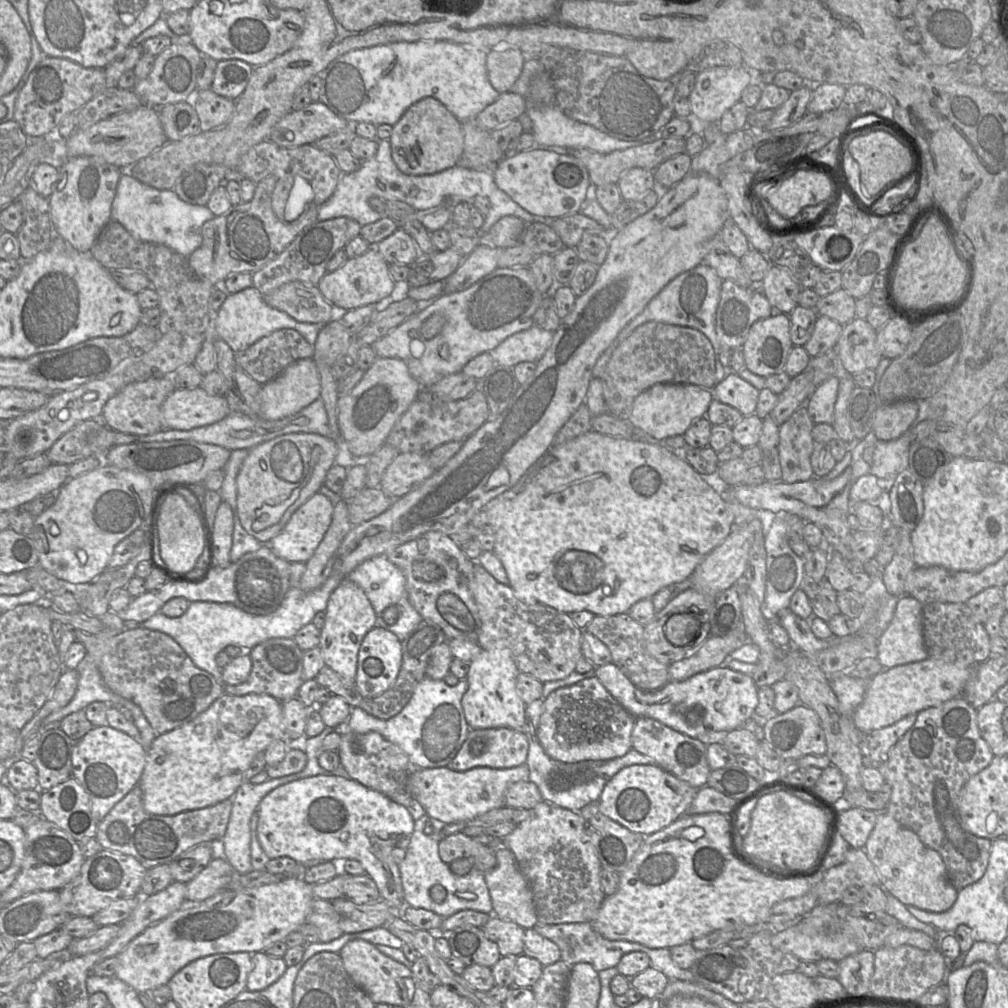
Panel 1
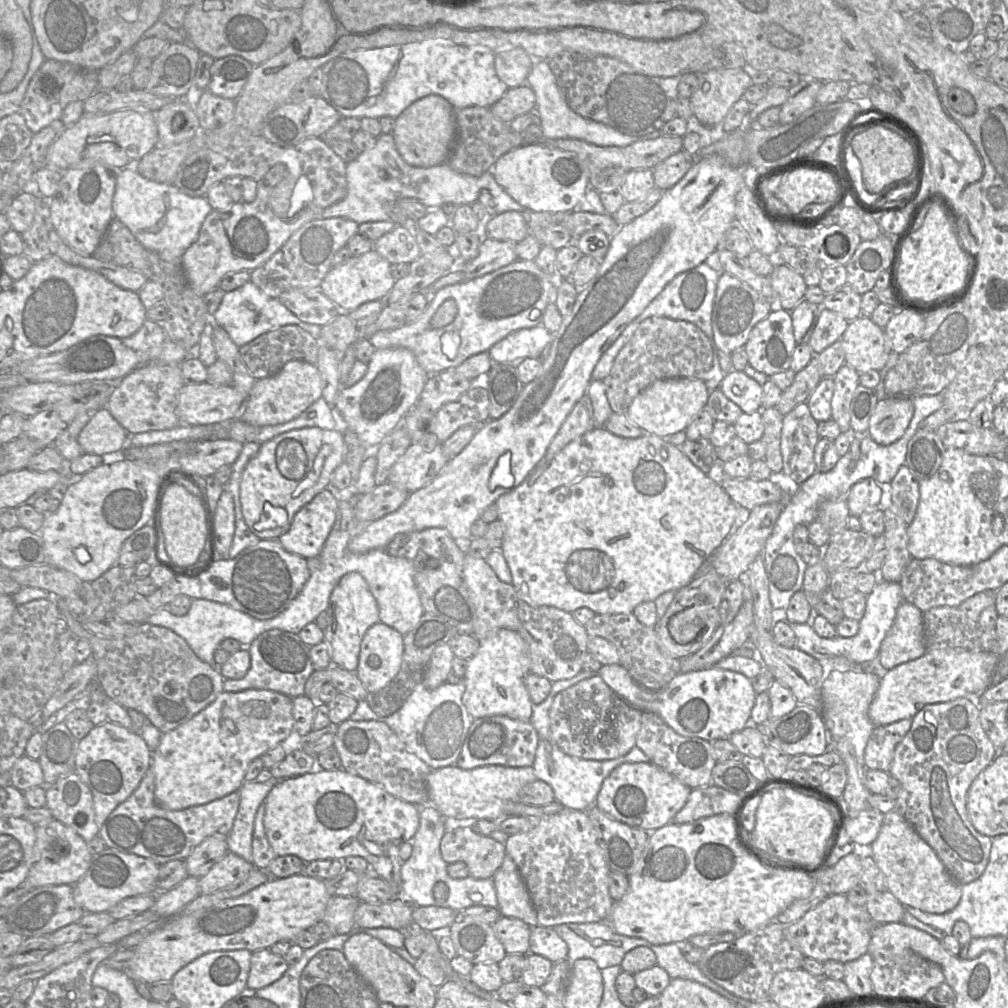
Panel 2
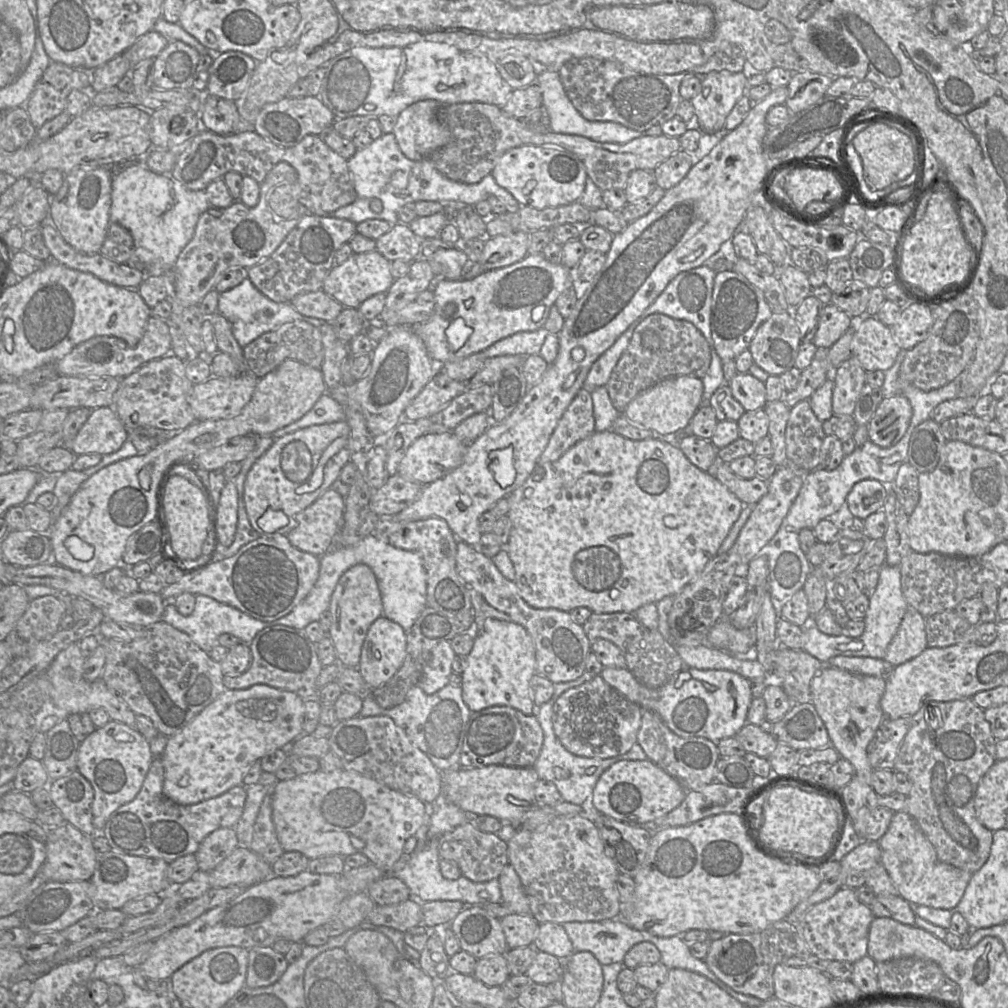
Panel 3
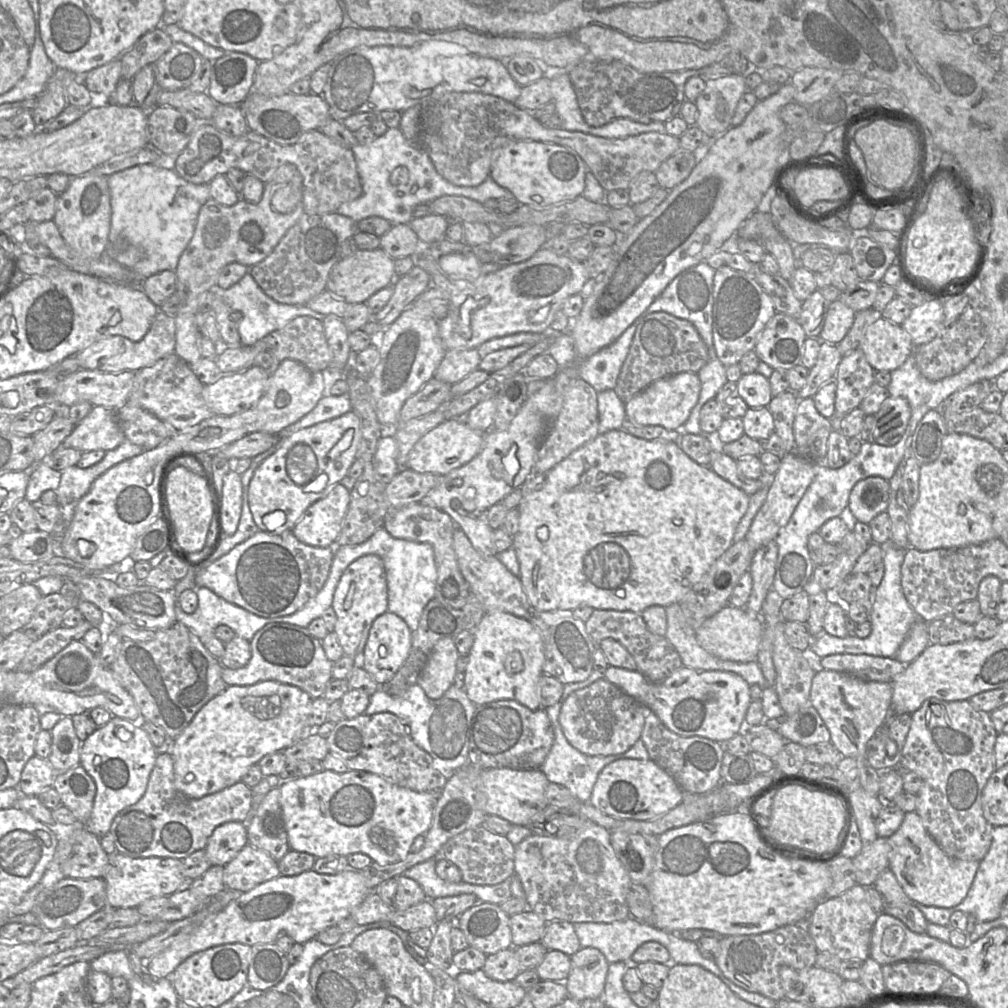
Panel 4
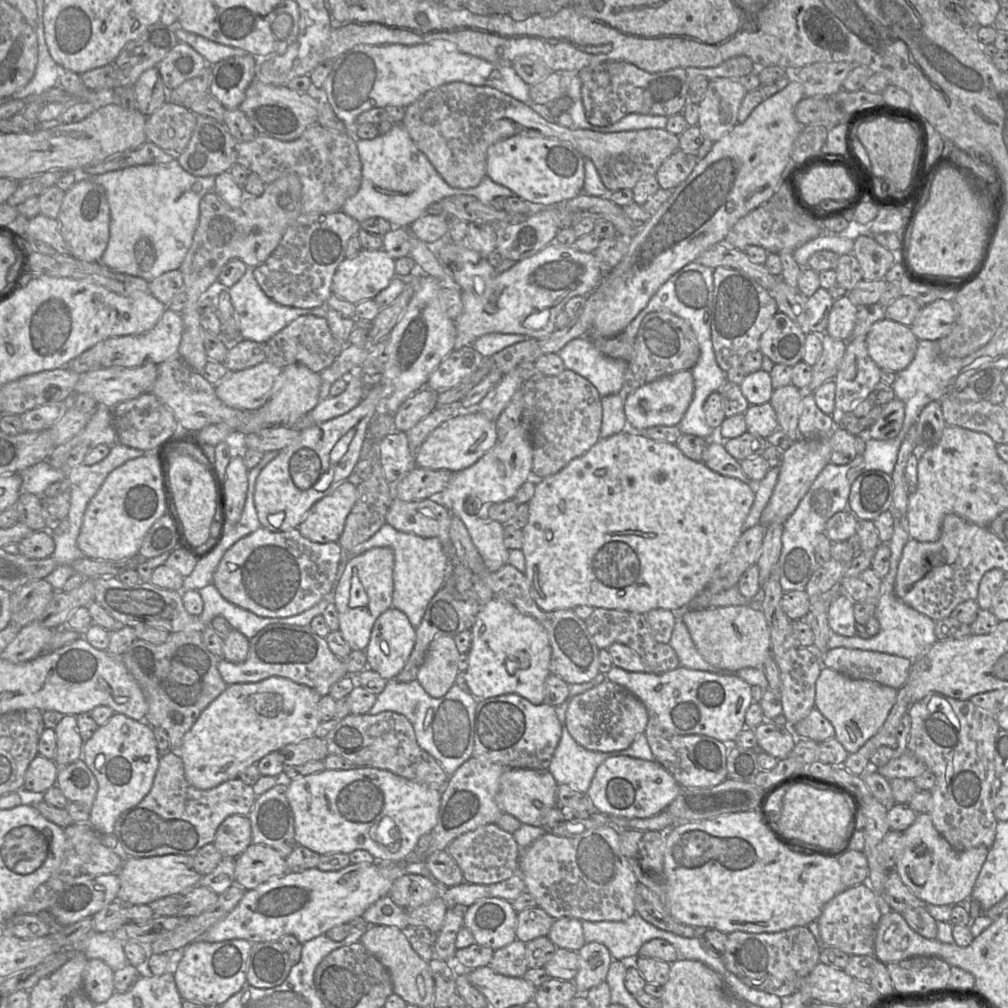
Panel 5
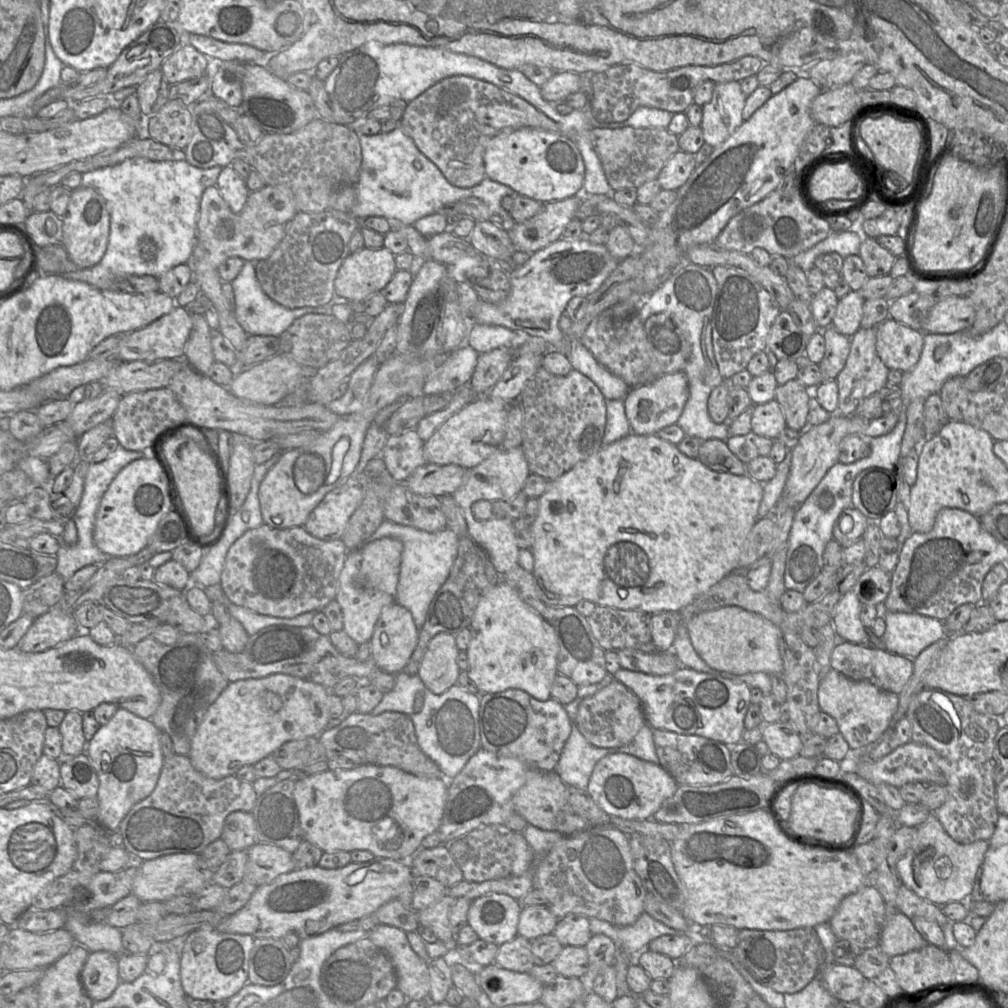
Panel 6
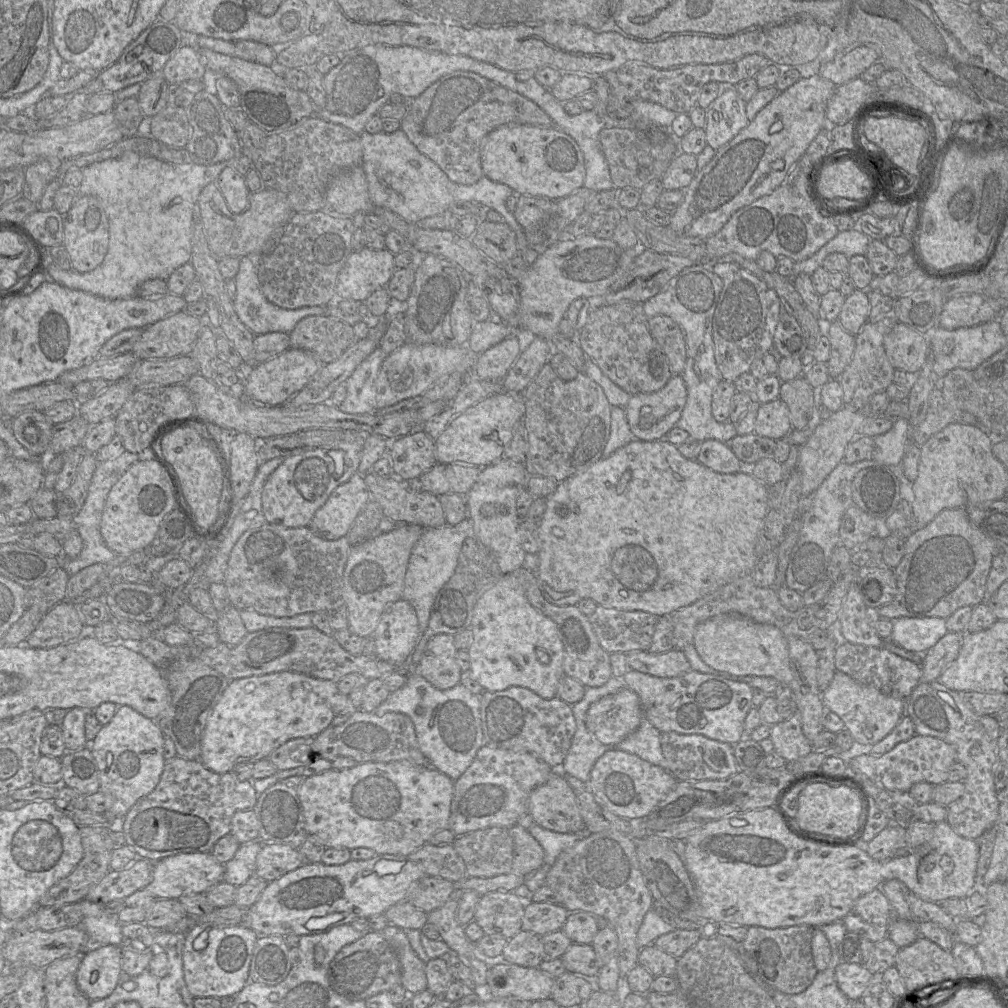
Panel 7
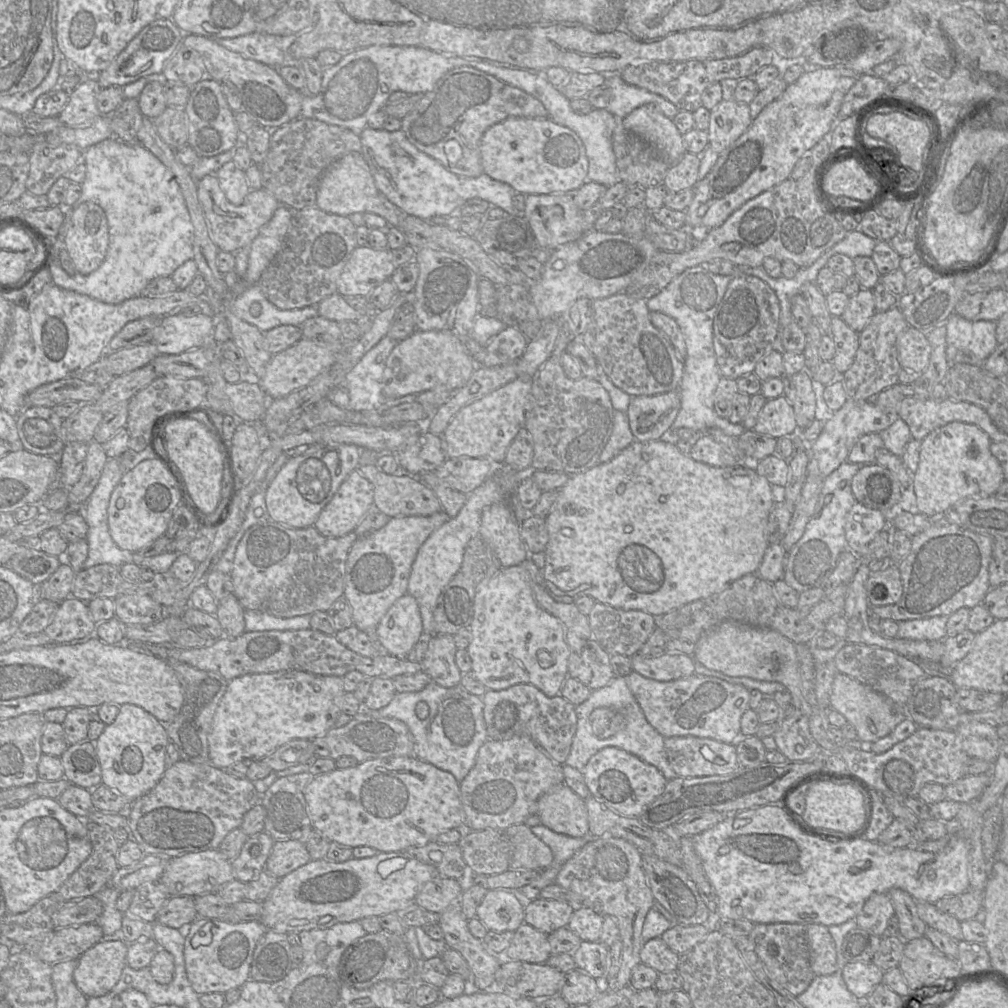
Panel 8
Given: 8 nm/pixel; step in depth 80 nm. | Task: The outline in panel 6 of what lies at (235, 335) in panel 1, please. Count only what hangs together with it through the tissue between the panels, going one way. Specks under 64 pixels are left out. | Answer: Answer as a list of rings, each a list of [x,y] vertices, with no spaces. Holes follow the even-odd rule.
[[[245,261],[239,275],[231,282],[235,294],[235,317],[249,336],[276,336],[279,337],[292,323],[306,314],[332,315],[332,307],[335,304],[350,302],[336,294],[332,300],[319,307],[287,308],[273,301],[262,289],[256,277],[256,265],[254,262]]]

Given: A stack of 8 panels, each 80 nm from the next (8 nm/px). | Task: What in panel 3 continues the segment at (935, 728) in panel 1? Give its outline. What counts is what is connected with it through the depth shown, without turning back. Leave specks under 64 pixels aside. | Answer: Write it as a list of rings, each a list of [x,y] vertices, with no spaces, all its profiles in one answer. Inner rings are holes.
[[[972,698],[930,701],[911,719],[911,727],[899,747],[893,768],[895,772],[904,773],[912,782],[903,811],[916,821],[940,861],[974,874],[989,858],[992,846],[993,832],[978,821],[974,804],[981,778],[996,761],[997,740],[992,735],[984,710]]]

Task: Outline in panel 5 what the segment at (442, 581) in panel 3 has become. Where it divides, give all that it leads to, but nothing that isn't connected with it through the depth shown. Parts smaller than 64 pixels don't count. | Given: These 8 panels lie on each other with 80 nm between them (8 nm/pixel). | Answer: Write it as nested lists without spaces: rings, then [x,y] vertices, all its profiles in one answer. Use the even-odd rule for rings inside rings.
[[[394,498],[386,514],[386,523],[400,532],[423,538],[438,538],[451,557],[452,516],[437,498],[420,501],[403,501]]]

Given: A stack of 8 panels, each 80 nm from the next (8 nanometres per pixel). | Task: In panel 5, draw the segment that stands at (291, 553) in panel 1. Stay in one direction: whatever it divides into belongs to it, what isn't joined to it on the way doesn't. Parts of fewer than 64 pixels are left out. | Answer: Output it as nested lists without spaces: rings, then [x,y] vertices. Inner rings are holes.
[[[343,481],[332,493],[316,502],[297,529],[312,542],[337,542],[357,499],[357,487]]]

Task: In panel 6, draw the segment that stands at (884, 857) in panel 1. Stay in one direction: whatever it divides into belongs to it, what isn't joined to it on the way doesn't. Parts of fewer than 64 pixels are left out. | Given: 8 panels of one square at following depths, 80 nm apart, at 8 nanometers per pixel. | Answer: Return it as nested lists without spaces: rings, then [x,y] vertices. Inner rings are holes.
[[[931,813],[917,827],[910,849],[897,861],[896,873],[902,885],[931,903],[942,906],[951,902],[959,902],[971,893],[977,871],[984,862],[988,847],[989,842],[985,840],[970,844],[955,842],[946,833],[934,813]]]

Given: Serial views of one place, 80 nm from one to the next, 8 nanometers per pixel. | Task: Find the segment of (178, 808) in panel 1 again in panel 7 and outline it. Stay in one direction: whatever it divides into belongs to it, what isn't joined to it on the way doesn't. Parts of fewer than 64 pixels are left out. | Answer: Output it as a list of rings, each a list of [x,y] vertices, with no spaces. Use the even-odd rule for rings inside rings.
[[[292,671],[232,680],[207,720],[199,760],[215,773],[231,773],[238,765],[267,759],[287,741],[316,737],[331,725],[335,717],[331,699],[337,693],[337,682]]]

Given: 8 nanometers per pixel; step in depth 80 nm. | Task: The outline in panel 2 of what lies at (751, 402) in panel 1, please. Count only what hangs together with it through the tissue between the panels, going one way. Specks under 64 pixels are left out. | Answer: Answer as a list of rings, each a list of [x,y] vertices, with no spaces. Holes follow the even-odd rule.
[[[732,371],[725,375],[719,389],[746,413],[762,411],[763,386],[747,376],[743,371]]]

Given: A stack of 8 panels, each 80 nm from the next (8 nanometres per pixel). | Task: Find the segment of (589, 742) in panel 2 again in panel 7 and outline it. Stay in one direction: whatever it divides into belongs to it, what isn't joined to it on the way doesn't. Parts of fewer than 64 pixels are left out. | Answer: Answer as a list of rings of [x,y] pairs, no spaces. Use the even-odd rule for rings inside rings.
[[[629,687],[600,698],[586,713],[587,729],[605,745],[622,742],[639,728],[642,720],[640,698]]]

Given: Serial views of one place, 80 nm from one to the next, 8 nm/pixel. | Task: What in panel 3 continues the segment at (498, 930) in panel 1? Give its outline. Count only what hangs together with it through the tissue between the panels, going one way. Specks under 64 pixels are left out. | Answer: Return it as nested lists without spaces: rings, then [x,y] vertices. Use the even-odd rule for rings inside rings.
[[[510,914],[501,919],[509,949],[531,946],[536,939],[539,925],[531,914]]]

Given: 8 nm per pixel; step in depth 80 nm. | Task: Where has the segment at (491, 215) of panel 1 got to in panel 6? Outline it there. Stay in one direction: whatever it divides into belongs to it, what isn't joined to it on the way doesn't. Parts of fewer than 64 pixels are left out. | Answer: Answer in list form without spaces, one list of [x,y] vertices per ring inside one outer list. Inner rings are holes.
[[[401,126],[390,133],[381,132],[370,136],[359,133],[358,136],[362,148],[362,165],[356,184],[356,203],[350,210],[350,214],[357,219],[381,216],[399,220],[405,225],[413,225],[445,205],[474,197],[483,201],[493,214],[501,216],[511,229],[516,223],[501,205],[505,196],[514,197],[517,194],[512,188],[487,177],[470,188],[453,186],[439,168],[418,149]]]

